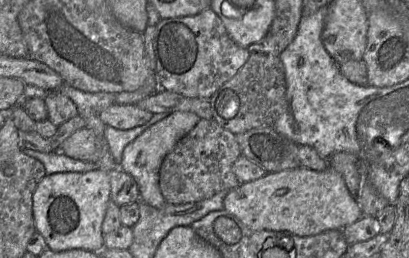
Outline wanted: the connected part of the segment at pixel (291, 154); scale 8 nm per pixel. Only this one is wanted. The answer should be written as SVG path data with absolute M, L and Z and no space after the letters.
M259 127L245 133L235 135L242 156L258 164L267 173L296 168L308 168L314 171L324 171L329 167L327 159L322 158L317 151L308 146L295 143L278 133L273 127Z

